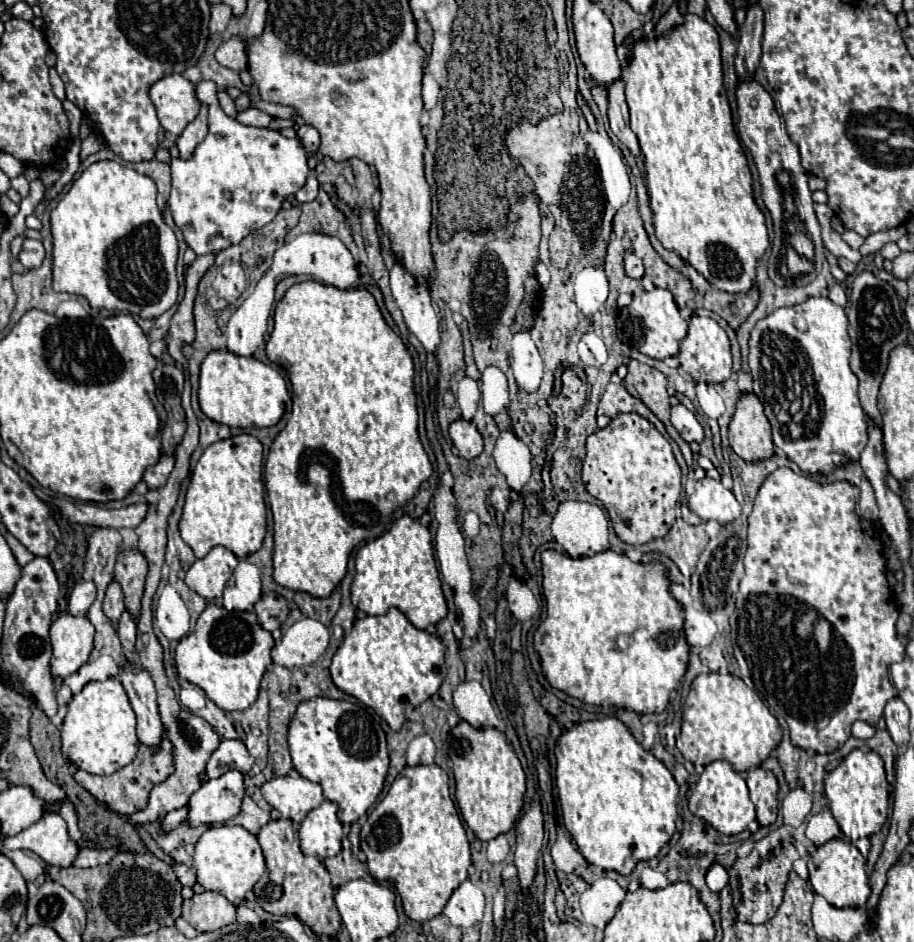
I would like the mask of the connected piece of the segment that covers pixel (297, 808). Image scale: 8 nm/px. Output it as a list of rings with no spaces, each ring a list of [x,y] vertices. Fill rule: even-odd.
[[[300,775],[276,777],[260,787],[264,799],[282,813],[282,817],[300,823],[314,807],[324,801],[322,787]]]

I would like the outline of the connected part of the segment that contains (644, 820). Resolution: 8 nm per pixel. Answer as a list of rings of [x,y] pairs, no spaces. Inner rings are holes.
[[[616,717],[576,723],[560,735],[556,743],[556,787],[564,827],[576,841],[582,857],[604,871],[628,875],[638,861],[654,859],[676,831],[678,785],[672,773],[652,753],[644,751]]]

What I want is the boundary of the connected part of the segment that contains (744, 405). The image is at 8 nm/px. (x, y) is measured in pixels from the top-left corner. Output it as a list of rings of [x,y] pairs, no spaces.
[[[742,393],[728,425],[728,441],[744,461],[760,461],[774,455],[770,423],[754,393]]]

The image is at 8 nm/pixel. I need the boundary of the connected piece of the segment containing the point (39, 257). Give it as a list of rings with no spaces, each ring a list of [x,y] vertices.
[[[26,239],[24,245],[22,245],[22,251],[20,251],[20,263],[26,269],[32,269],[32,267],[40,267],[42,261],[44,261],[44,245],[42,245],[42,241]]]

